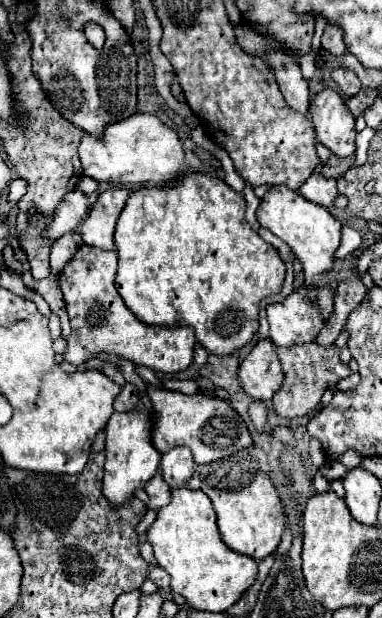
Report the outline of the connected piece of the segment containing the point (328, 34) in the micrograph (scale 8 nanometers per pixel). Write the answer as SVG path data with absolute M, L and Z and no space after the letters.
M328 23L324 29L324 35L322 35L322 47L334 55L342 55L346 51L342 37L344 37L342 27L338 27L336 23Z

